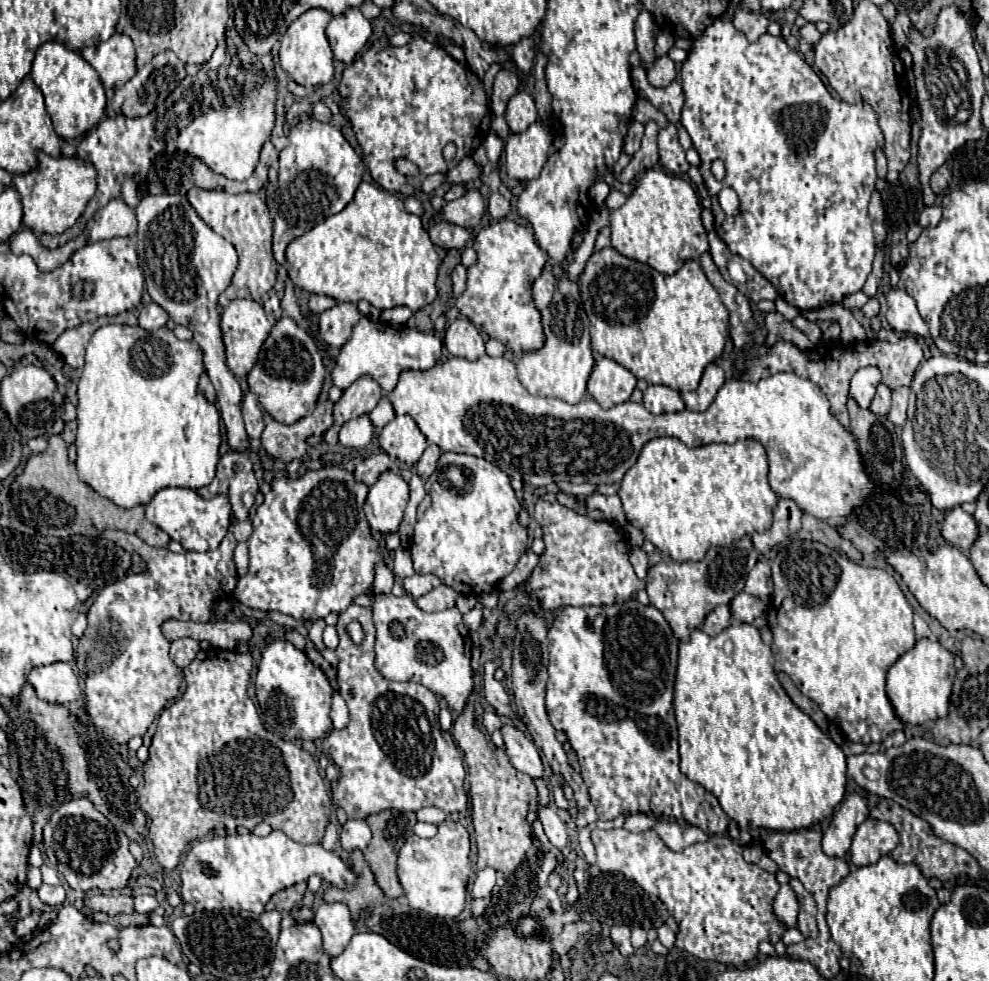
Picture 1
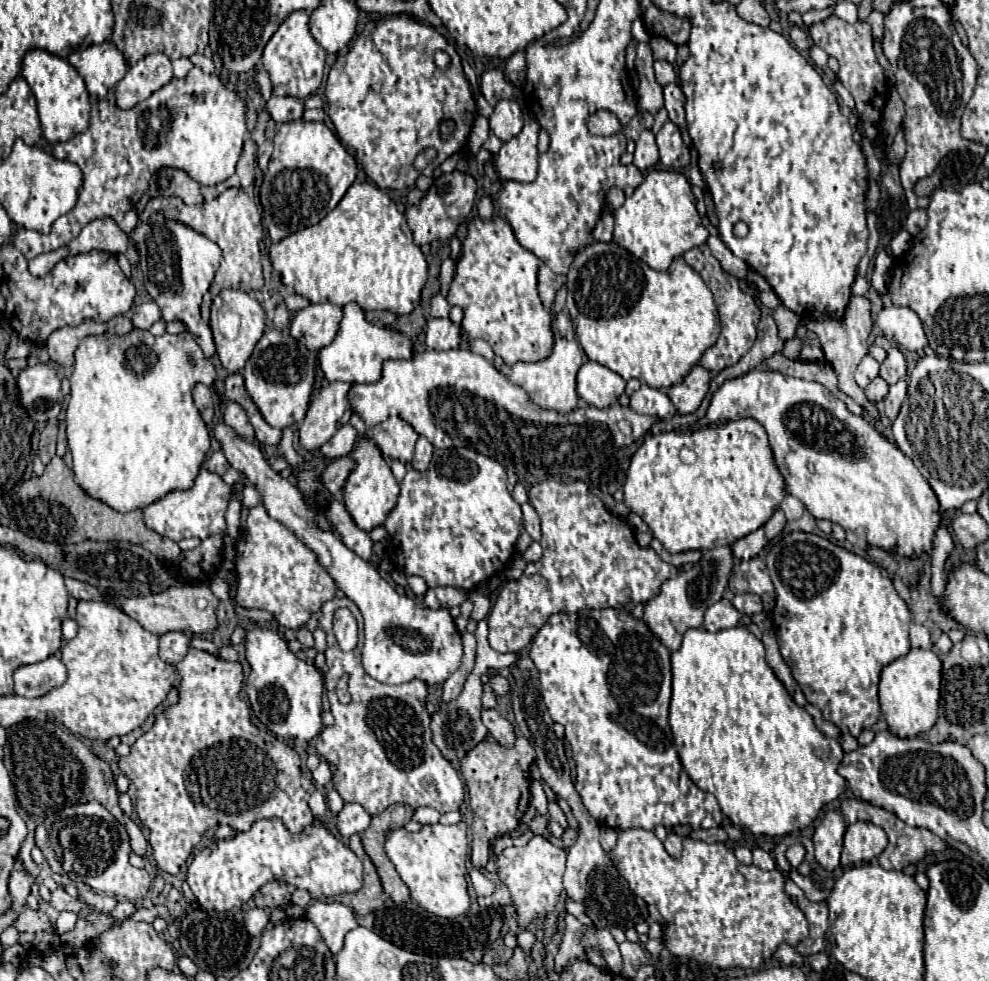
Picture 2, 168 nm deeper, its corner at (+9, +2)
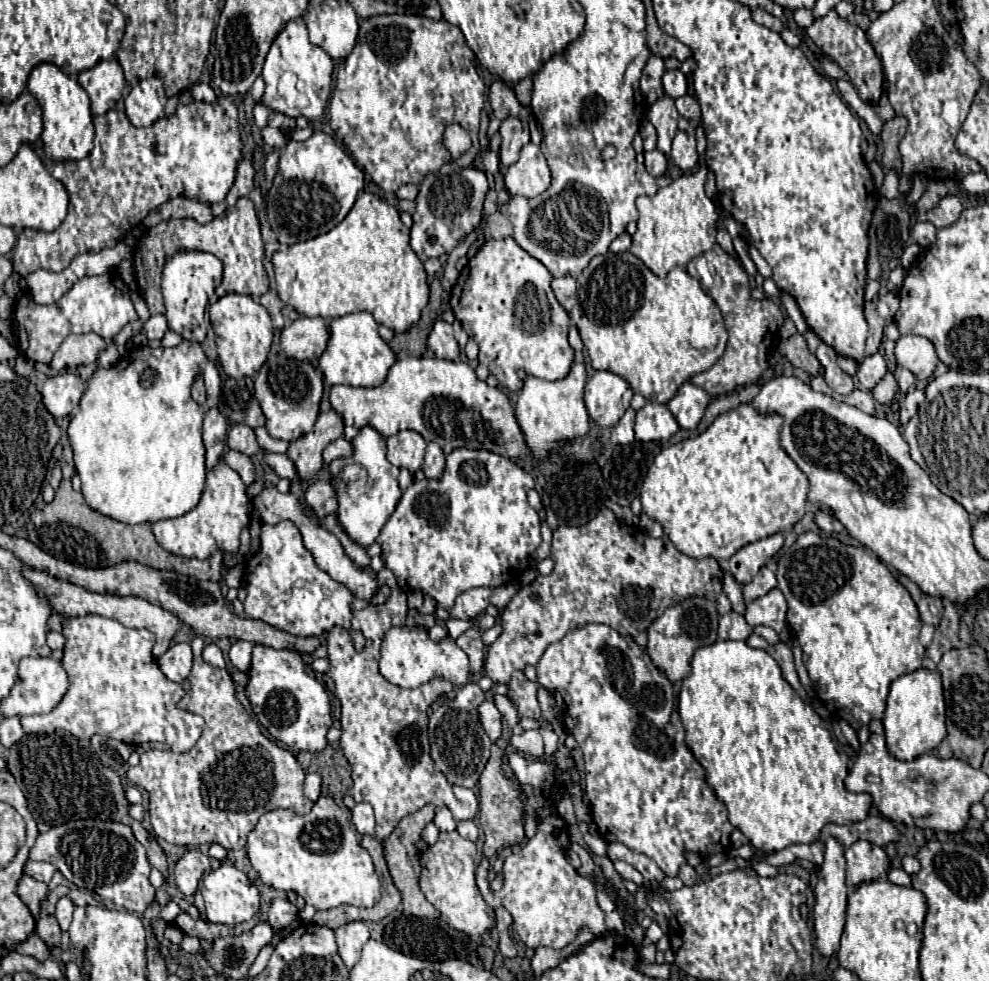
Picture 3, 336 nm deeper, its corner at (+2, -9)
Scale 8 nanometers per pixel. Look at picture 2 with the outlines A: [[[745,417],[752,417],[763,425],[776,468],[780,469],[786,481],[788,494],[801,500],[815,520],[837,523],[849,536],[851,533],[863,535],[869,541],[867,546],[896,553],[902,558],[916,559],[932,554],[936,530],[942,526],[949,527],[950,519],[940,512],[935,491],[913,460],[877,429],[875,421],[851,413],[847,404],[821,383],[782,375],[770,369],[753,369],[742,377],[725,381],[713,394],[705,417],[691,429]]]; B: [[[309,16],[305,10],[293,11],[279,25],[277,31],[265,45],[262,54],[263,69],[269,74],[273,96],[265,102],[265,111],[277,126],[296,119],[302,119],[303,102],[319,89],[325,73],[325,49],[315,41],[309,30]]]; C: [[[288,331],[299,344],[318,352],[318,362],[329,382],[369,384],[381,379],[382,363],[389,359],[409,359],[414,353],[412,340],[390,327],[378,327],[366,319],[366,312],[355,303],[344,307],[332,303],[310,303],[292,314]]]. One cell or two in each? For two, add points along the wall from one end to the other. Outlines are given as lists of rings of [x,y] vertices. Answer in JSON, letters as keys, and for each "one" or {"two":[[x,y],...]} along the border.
{"A":"one","B":{"two":[[273,96],[297,96],[303,100]]},"C":{"two":[[342,308],[342,316],[334,336],[328,344],[317,351]]}}

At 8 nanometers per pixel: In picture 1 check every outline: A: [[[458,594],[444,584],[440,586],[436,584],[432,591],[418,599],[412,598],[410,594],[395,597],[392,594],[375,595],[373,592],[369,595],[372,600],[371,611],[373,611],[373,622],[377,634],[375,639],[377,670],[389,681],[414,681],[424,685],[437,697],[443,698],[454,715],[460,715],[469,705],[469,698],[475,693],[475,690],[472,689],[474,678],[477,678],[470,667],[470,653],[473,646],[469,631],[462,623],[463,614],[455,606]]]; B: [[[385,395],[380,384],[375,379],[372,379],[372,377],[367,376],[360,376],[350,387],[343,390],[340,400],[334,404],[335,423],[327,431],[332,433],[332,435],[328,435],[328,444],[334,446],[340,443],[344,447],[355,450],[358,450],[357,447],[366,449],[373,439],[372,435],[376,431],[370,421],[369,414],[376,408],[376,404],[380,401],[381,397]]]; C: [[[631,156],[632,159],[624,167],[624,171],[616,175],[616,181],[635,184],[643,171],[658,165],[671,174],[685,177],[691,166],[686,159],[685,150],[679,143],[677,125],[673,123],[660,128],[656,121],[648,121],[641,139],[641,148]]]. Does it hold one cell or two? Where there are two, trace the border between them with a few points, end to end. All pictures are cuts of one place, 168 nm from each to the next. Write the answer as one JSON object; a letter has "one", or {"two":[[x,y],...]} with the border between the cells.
{"A":{"two":[[415,599],[415,603],[427,611],[439,610],[450,605],[454,606]]},"B":{"two":[[368,414],[359,414],[345,421],[338,431],[339,442]]},"C":{"two":[[660,128],[656,135],[659,164]]}}

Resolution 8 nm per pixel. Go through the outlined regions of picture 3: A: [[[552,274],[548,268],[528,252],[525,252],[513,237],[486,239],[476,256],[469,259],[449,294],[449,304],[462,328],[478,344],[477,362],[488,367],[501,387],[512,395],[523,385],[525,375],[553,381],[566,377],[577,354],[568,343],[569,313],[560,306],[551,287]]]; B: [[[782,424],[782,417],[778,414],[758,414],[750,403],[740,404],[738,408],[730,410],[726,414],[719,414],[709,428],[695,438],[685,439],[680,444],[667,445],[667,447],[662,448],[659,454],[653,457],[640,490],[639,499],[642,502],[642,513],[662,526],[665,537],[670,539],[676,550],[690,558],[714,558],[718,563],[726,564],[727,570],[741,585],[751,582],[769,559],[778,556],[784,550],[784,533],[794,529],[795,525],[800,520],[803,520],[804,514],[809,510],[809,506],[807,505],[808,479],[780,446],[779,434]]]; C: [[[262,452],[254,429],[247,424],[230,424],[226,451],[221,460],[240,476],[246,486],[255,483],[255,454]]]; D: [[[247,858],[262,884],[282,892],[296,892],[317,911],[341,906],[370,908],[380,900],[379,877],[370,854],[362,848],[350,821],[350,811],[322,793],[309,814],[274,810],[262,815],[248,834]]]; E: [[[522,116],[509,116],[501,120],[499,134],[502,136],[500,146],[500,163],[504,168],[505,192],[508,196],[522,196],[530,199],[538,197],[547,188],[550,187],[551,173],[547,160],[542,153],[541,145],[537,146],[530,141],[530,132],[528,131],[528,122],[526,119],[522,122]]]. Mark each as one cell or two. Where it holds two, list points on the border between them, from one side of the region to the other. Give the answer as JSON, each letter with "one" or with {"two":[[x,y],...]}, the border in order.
{"A":"one","B":{"two":[[783,533],[777,531],[772,535],[747,543],[726,563]]},"C":{"two":[[226,448],[236,449],[253,458]]},"D":"one","E":{"two":[[530,142],[528,141],[519,150],[518,157],[504,168]]}}

